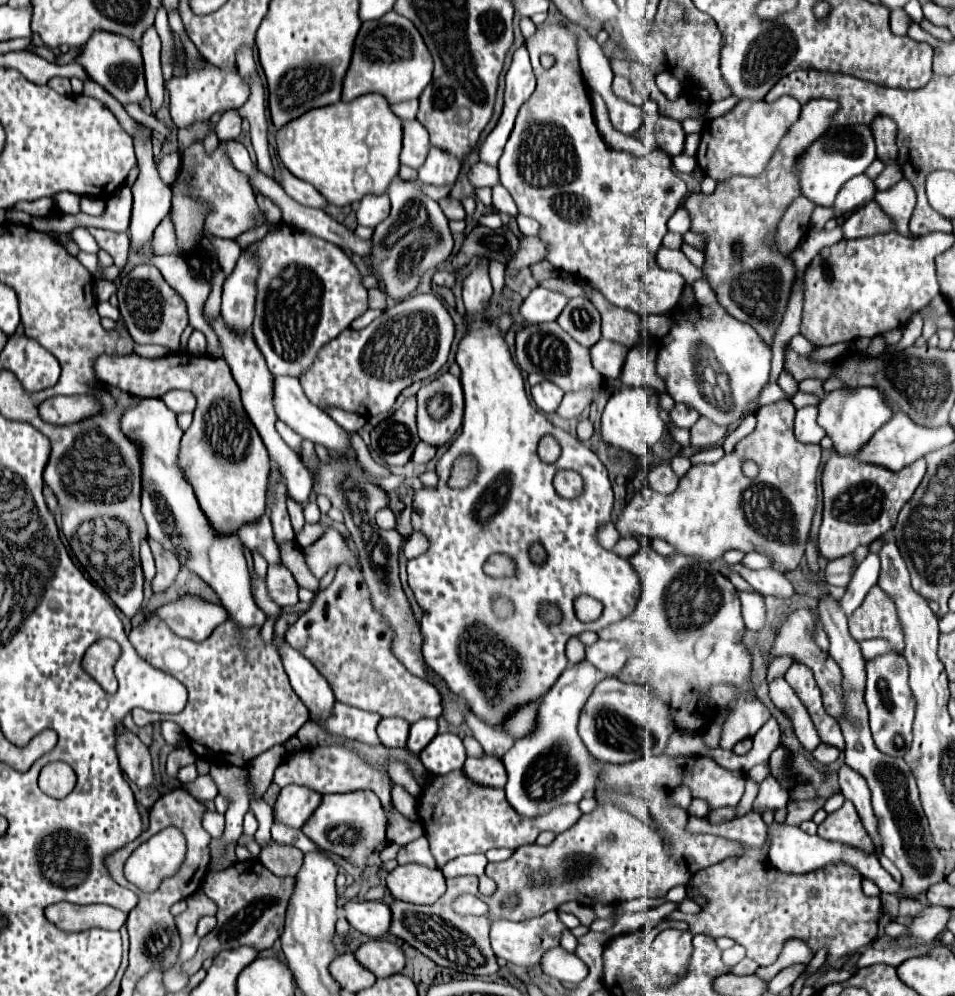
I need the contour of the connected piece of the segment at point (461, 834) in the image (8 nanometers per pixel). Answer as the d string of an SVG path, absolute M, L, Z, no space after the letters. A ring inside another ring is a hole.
M463 769L453 771L445 777L431 777L427 787L423 787L423 795L419 797L419 817L425 825L427 839L431 845L431 853L437 859L437 867L443 867L443 863L467 855L467 853L487 853L493 847L505 847L505 849L519 849L521 845L535 843L537 835L541 831L555 831L561 833L569 829L573 823L579 821L581 809L577 803L559 805L551 813L541 815L537 819L527 819L517 815L513 807L505 799L503 789L483 787L473 783Z

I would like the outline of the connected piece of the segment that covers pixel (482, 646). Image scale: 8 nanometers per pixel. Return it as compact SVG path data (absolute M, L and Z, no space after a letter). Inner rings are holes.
M483 319L479 327L475 325L465 333L465 337L459 341L457 363L461 367L461 385L465 393L463 429L437 461L437 487L415 493L411 517L413 529L425 533L431 541L431 547L427 553L409 559L407 573L415 599L425 613L421 619L421 631L425 637L423 655L427 665L449 685L453 693L469 701L479 719L491 727L499 727L505 715L511 715L515 707L541 699L549 687L553 687L567 667L565 643L571 635L599 631L625 619L625 615L629 615L629 611L633 611L637 605L641 587L637 587L637 573L633 567L629 567L629 561L603 549L595 539L597 529L611 521L613 509L613 491L605 465L579 439L571 437L563 429L553 427L545 415L529 403L523 375L511 357L503 331L493 323L493 319ZM543 435L553 435L563 449L563 455L553 465L541 463L537 457L537 443ZM461 453L469 453L477 459L479 475L467 489L451 489L447 487L449 467ZM561 469L573 469L583 477L583 495L575 499L563 499L555 491L553 477ZM533 541L539 541L545 547L545 565L535 565L529 559L529 545ZM491 553L507 553L513 557L517 563L515 577L493 579L485 575L483 563ZM493 595L505 595L513 601L515 615L511 619L499 619L491 611ZM579 595L589 595L603 603L603 613L597 621L583 623L577 619L573 601ZM543 601L555 603L563 611L563 621L559 625L547 625L539 619L539 605Z

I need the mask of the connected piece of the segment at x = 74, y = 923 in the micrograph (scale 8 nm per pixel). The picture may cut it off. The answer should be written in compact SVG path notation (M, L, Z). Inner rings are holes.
M57 903L45 909L47 919L63 931L87 931L93 927L119 931L127 921L127 913L109 905L75 905Z

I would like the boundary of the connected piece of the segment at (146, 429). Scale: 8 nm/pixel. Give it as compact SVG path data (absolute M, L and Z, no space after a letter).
M141 399L139 405L131 407L123 415L123 431L133 441L137 441L143 449L143 517L149 527L149 539L157 539L163 543L163 547L169 547L173 551L173 545L169 537L161 533L161 523L157 517L157 505L165 503L169 509L173 523L175 523L175 535L179 537L179 547L183 549L181 565L195 571L205 583L209 583L219 599L221 605L229 611L229 617L241 625L264 625L267 620L265 613L257 607L251 595L251 575L247 571L247 563L243 557L243 547L239 537L233 535L217 535L213 529L209 529L207 519L201 515L201 507L197 507L197 499L193 495L193 489L189 487L187 479L181 475L181 469L177 467L177 451L181 441L181 427L177 423L177 415L161 401L161 399Z

